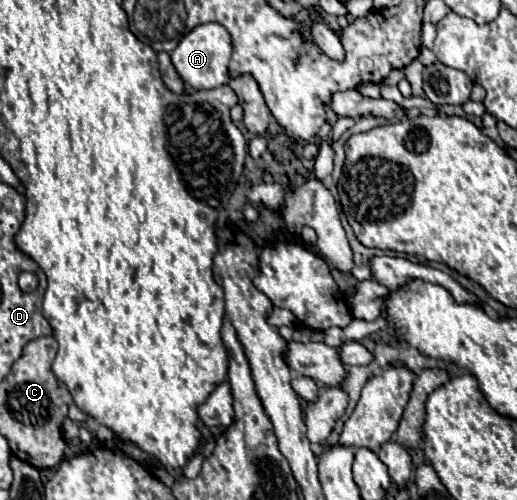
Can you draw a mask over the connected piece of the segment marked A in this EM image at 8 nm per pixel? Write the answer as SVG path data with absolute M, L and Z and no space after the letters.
M200 24L190 34L186 34L176 50L170 54L172 64L178 72L178 76L190 84L194 90L210 90L216 86L222 86L230 80L228 76L228 62L232 54L232 38L230 32L220 24Z

